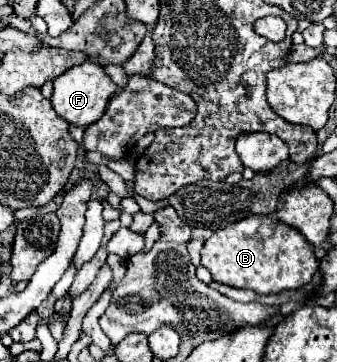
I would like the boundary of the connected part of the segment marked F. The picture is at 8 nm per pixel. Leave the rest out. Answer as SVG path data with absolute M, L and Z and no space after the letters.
M90 60L70 68L66 74L58 76L52 84L54 84L54 92L52 92L50 102L56 110L56 114L62 116L72 126L88 126L88 124L96 122L104 114L108 98L118 90L118 86L106 76L104 68Z

